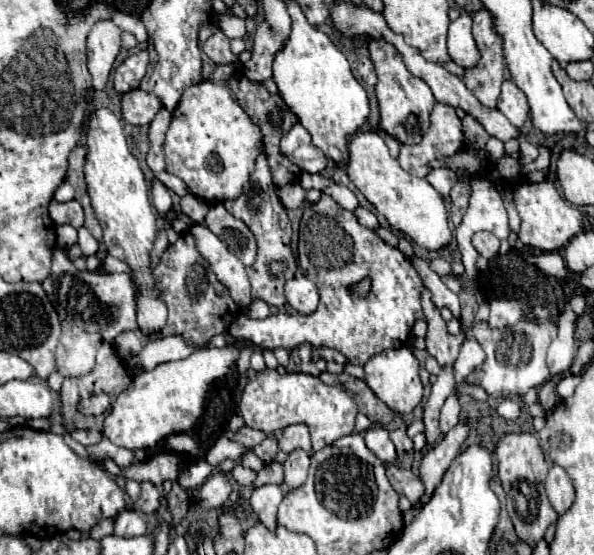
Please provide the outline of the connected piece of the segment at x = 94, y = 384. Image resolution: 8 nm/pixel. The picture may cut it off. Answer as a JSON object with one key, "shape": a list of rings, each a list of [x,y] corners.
{"shape":[[[102,342],[100,350],[98,350],[98,360],[96,360],[96,366],[90,374],[82,374],[78,378],[64,378],[64,384],[62,384],[62,390],[60,390],[60,398],[62,398],[62,416],[66,420],[66,426],[68,428],[90,428],[90,430],[102,430],[102,420],[104,420],[104,414],[102,416],[84,416],[76,410],[78,406],[78,400],[86,394],[94,394],[94,392],[106,392],[112,400],[122,392],[126,390],[126,386],[130,386],[132,382],[132,376],[124,370],[122,362],[116,358],[112,346],[108,342]]]}

